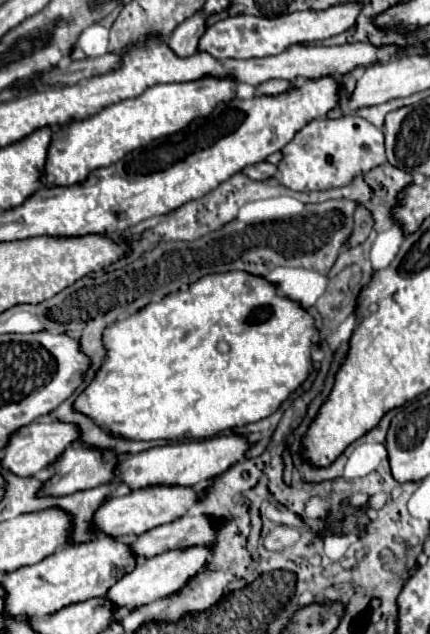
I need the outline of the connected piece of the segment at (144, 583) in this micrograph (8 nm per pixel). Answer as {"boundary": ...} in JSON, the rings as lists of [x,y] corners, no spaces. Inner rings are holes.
{"boundary":[[[191,546],[191,548],[179,548],[171,552],[163,552],[159,556],[153,556],[149,560],[137,560],[137,566],[133,572],[123,576],[113,588],[109,588],[107,598],[117,606],[117,608],[141,608],[145,604],[155,602],[157,598],[163,598],[171,592],[181,590],[189,578],[193,578],[209,560],[213,558],[213,548],[211,546]]]}

